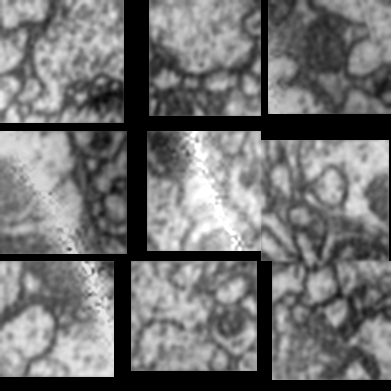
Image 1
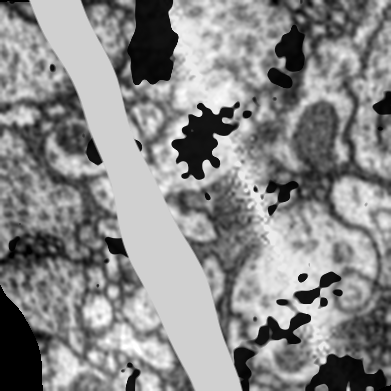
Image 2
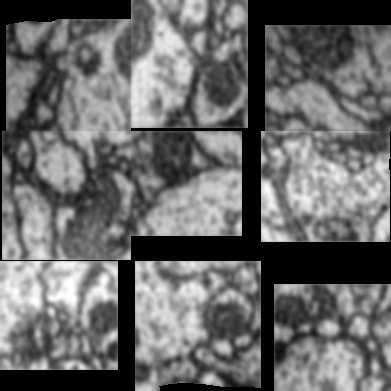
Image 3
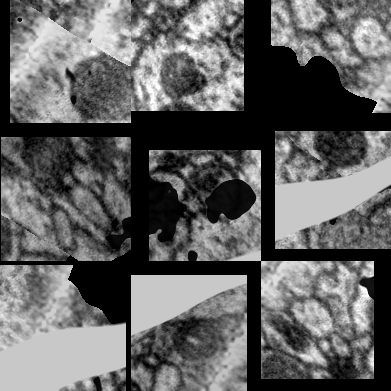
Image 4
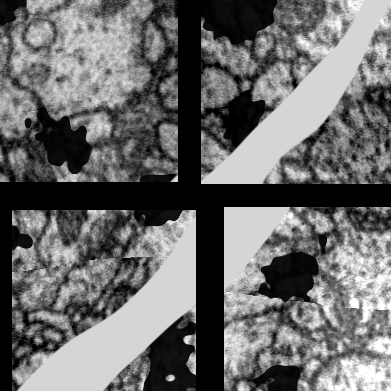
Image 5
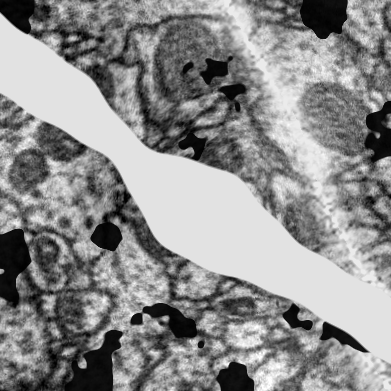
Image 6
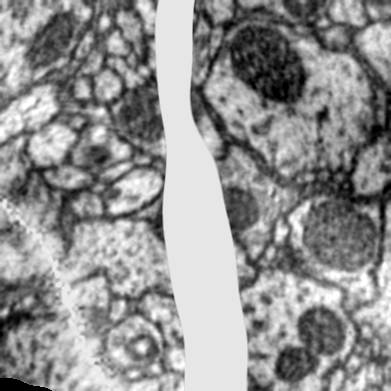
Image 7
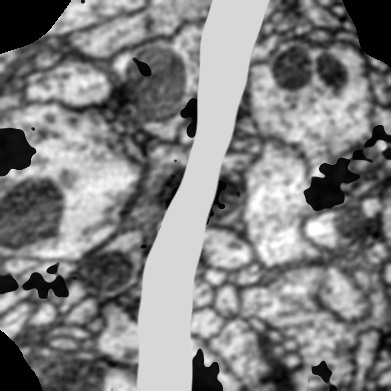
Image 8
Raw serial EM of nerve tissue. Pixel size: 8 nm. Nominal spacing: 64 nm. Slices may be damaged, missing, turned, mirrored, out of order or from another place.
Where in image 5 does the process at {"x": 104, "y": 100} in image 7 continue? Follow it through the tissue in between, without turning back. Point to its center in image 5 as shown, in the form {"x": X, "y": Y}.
{"x": 344, "y": 4}

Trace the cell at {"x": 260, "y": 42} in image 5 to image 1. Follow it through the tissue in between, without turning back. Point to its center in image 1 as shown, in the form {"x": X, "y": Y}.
{"x": 300, "y": 313}

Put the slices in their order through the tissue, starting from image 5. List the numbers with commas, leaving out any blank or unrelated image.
5, 2, 1, 3, 8, 7, 6, 4

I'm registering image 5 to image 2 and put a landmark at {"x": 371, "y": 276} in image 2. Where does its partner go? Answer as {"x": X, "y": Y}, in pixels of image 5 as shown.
{"x": 18, "y": 47}

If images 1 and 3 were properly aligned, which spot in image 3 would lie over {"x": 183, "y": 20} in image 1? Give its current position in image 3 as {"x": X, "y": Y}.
{"x": 296, "y": 390}

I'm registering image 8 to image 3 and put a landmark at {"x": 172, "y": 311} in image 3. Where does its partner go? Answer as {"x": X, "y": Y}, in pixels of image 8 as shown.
{"x": 329, "y": 120}

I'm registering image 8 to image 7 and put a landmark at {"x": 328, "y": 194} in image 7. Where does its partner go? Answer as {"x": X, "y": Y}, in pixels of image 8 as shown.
{"x": 132, "y": 112}

